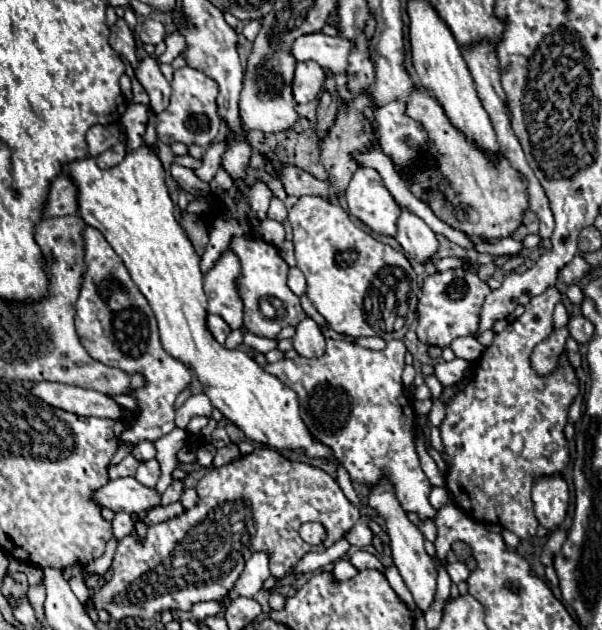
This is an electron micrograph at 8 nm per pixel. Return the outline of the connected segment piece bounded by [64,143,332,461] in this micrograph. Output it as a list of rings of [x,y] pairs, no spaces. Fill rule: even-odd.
[[[142,143],[138,149],[128,151],[126,159],[122,163],[118,163],[116,167],[106,169],[106,171],[98,169],[98,165],[92,157],[88,157],[84,161],[68,163],[68,165],[64,165],[64,171],[74,179],[76,187],[78,187],[80,217],[84,219],[84,223],[96,227],[108,239],[112,249],[122,257],[134,283],[140,287],[140,291],[148,299],[148,303],[158,319],[160,341],[162,341],[164,351],[196,373],[212,407],[216,407],[226,419],[230,419],[236,427],[240,427],[242,433],[252,441],[258,441],[272,449],[292,449],[292,451],[304,453],[308,457],[330,461],[332,451],[326,445],[318,443],[310,435],[306,425],[302,423],[300,411],[296,407],[296,393],[290,387],[286,387],[278,377],[266,373],[244,351],[226,349],[210,335],[210,331],[206,327],[208,299],[202,289],[204,275],[200,271],[200,257],[196,255],[186,231],[180,227],[180,223],[174,217],[174,203],[168,195],[168,187],[164,181],[164,167],[162,167],[158,155],[154,153],[154,149],[148,147],[146,143]]]

